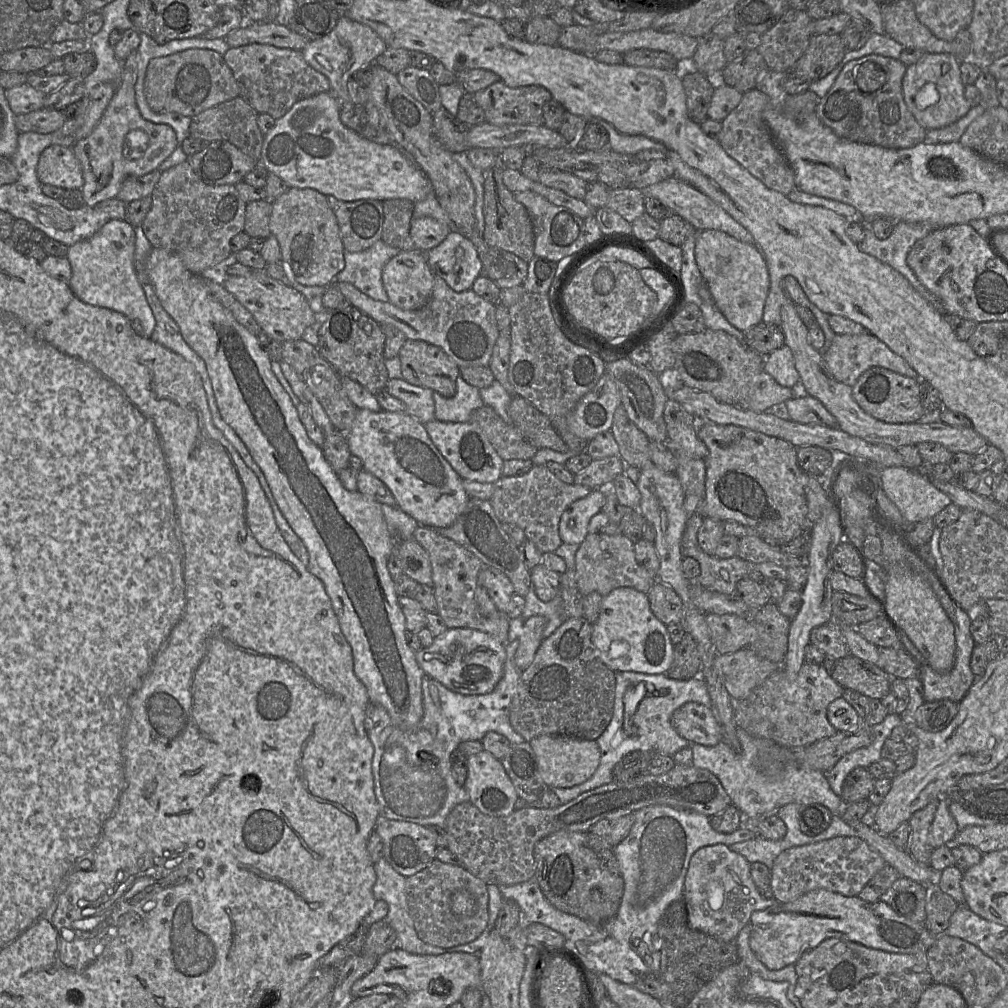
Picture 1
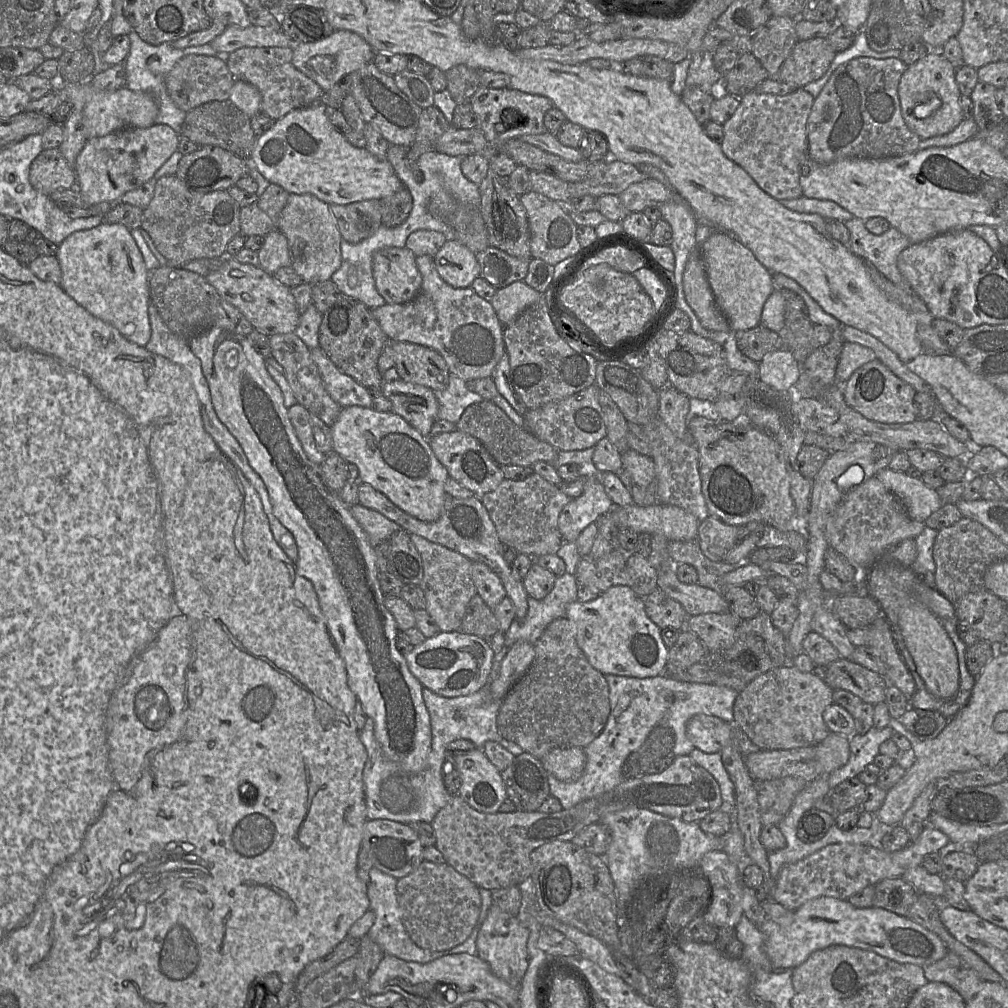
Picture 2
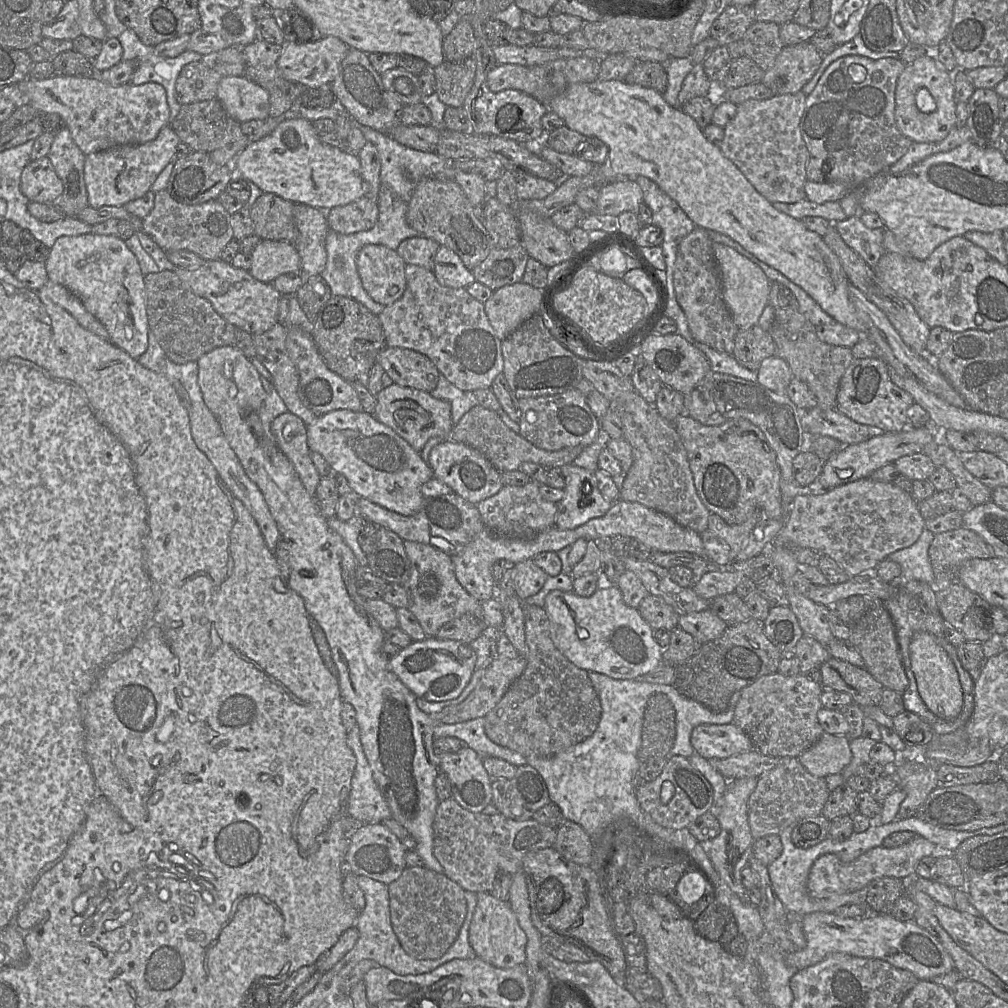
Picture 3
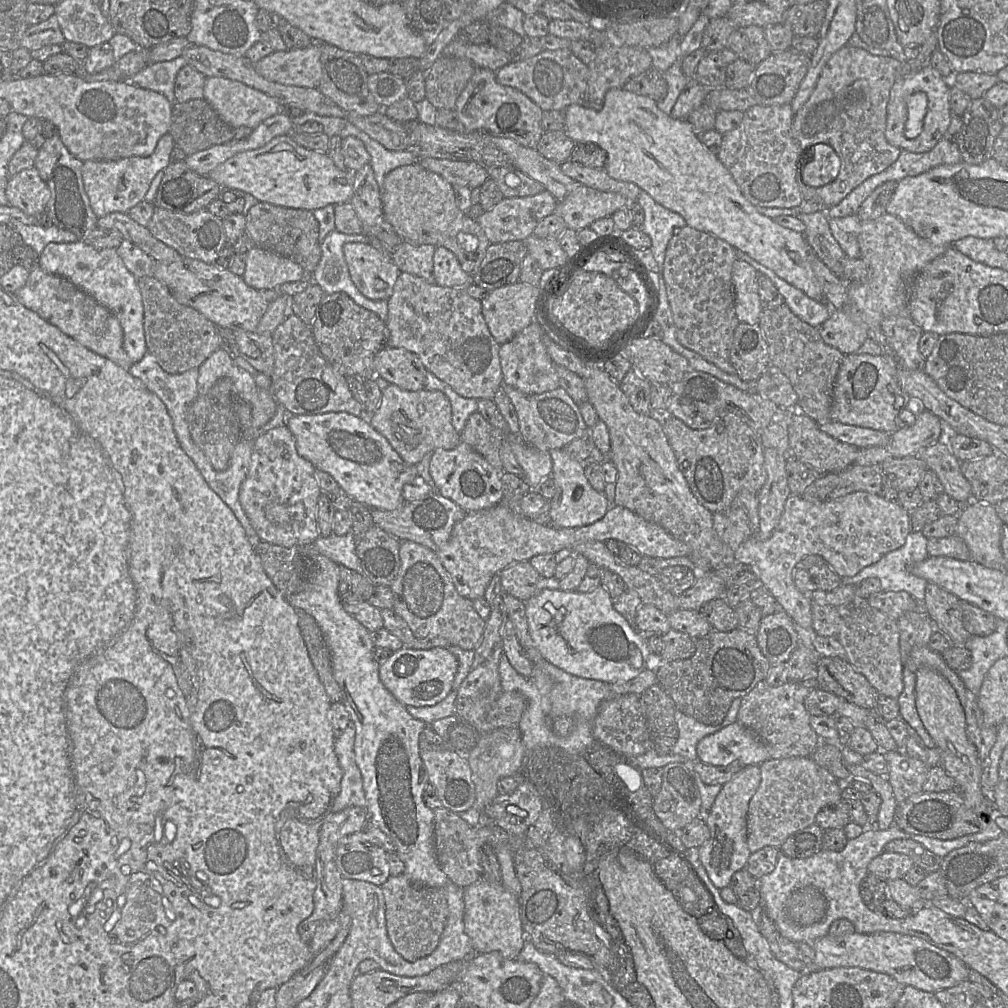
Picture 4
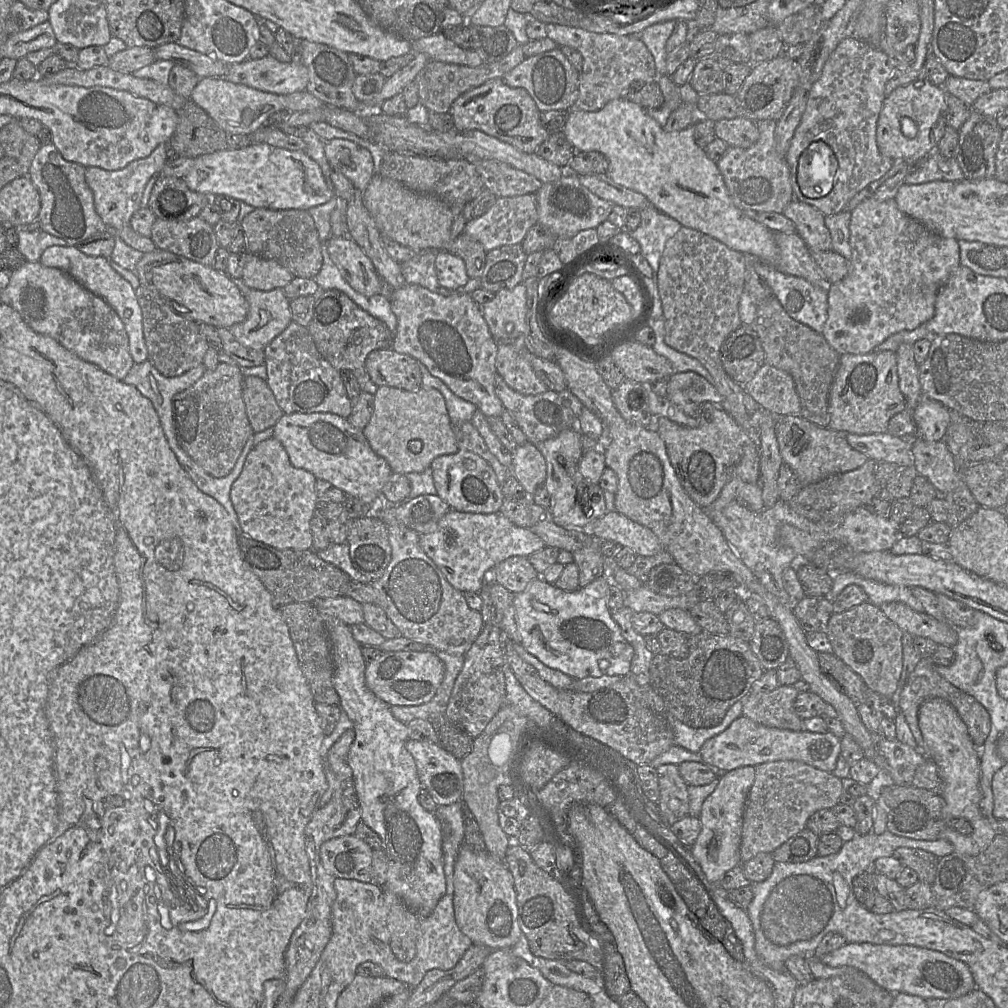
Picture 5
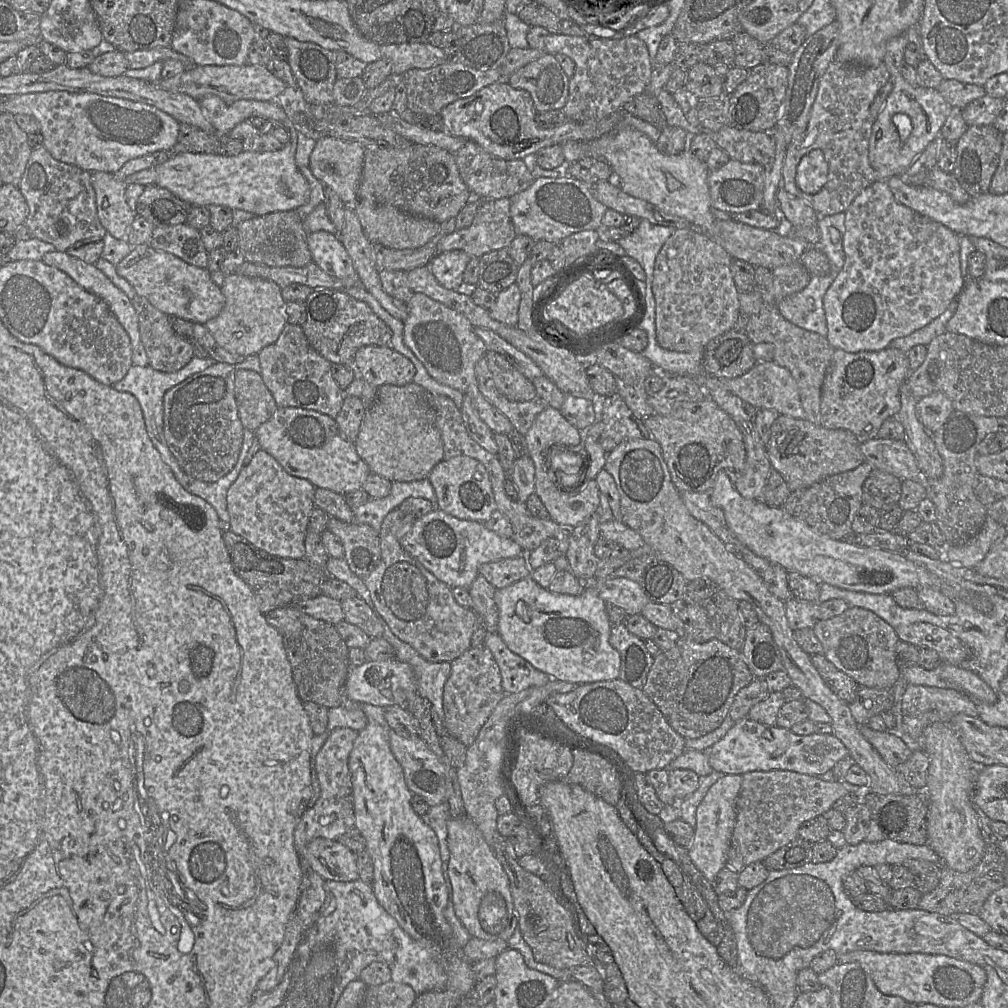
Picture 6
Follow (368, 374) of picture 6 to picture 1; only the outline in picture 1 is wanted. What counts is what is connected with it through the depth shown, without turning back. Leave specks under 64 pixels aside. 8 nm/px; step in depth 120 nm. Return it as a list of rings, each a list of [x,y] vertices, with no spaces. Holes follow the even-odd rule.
[[[406,340],[398,357],[402,379],[409,384],[431,389],[446,398],[455,395],[460,368],[440,347],[421,340]]]

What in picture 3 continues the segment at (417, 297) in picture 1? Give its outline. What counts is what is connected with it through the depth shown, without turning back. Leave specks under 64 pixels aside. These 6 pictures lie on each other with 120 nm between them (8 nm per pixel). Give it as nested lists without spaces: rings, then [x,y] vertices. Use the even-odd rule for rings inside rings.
[[[365,245],[358,252],[356,266],[364,290],[375,302],[387,306],[402,296],[406,263],[396,250],[384,245]]]

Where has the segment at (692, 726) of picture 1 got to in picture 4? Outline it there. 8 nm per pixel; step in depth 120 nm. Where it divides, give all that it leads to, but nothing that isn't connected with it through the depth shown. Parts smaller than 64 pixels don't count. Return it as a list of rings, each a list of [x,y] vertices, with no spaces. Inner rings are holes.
[[[738,721],[702,738],[697,744],[697,756],[701,762],[714,766],[727,766],[731,763],[739,763],[742,766],[760,766],[770,759],[765,744]]]

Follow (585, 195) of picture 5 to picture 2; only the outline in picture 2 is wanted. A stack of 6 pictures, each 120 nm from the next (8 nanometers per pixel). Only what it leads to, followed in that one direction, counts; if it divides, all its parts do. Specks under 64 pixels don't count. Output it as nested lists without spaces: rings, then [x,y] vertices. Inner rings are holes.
[[[652,178],[631,184],[618,196],[628,212],[642,212],[647,207],[661,206],[672,199],[681,199],[678,193]]]

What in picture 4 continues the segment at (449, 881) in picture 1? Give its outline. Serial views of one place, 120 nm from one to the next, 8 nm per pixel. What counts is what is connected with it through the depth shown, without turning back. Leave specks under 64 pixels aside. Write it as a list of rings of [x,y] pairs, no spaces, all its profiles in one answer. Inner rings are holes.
[[[404,873],[390,876],[380,887],[386,905],[387,933],[395,950],[409,962],[430,955],[439,944],[449,914],[445,887],[414,885]]]

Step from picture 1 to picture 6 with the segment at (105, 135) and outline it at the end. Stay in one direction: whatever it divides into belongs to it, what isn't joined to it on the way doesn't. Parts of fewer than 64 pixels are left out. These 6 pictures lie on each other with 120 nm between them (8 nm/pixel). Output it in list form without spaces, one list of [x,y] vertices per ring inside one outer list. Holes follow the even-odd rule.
[[[144,155],[126,162],[115,173],[91,172],[91,184],[96,193],[96,206],[102,226],[117,239],[126,239],[137,216],[126,201],[125,179],[136,172],[154,166],[153,155]]]

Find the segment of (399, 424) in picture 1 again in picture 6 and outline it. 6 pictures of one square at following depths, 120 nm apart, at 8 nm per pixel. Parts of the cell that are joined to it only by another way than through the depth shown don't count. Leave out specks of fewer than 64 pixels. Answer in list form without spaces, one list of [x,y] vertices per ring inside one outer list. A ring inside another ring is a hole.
[[[277,408],[271,418],[254,431],[254,435],[260,449],[273,456],[288,474],[307,479],[315,487],[345,495],[362,489],[371,473],[357,454],[354,443],[341,437],[335,419],[315,410]]]

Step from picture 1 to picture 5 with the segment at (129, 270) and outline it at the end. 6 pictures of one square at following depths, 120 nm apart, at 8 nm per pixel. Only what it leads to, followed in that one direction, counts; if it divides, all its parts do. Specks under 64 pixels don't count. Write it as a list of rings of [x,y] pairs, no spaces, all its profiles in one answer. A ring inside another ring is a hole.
[[[56,245],[47,248],[39,262],[43,266],[65,271],[85,289],[103,298],[114,309],[124,324],[129,339],[129,351],[134,363],[142,363],[148,359],[143,334],[142,311],[136,298],[135,289],[111,267],[110,259],[88,256],[79,251],[76,246]]]

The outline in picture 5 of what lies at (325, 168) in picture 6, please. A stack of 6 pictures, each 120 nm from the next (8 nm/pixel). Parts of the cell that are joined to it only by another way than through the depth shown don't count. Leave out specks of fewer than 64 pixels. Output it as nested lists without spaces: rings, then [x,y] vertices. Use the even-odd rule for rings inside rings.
[[[332,139],[325,144],[325,156],[330,166],[346,176],[355,189],[364,192],[373,177],[370,152],[346,139]]]

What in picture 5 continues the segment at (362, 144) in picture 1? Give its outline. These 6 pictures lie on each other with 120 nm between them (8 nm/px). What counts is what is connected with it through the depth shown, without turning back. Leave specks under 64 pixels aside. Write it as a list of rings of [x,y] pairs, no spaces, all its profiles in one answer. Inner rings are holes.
[[[251,143],[241,149],[225,149],[200,155],[194,158],[194,164],[183,180],[192,191],[209,196],[224,195],[254,208],[272,210],[308,210],[327,203],[334,196],[333,186],[330,188],[327,185],[320,166],[304,151],[290,151],[266,143]]]

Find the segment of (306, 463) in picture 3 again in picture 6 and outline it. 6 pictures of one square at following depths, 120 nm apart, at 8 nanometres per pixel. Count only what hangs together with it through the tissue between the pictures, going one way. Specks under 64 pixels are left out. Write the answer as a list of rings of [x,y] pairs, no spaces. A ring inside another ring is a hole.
[[[259,449],[227,491],[230,521],[224,529],[275,556],[302,559],[310,514],[316,507],[315,488],[307,479],[288,474],[273,456]]]

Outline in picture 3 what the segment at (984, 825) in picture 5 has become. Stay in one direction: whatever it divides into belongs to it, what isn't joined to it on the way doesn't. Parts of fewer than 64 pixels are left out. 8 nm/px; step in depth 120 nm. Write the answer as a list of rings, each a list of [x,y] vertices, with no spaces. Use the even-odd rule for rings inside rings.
[[[928,632],[916,633],[910,643],[911,669],[919,695],[927,708],[938,718],[953,720],[963,708],[963,693],[956,667],[947,652]]]

